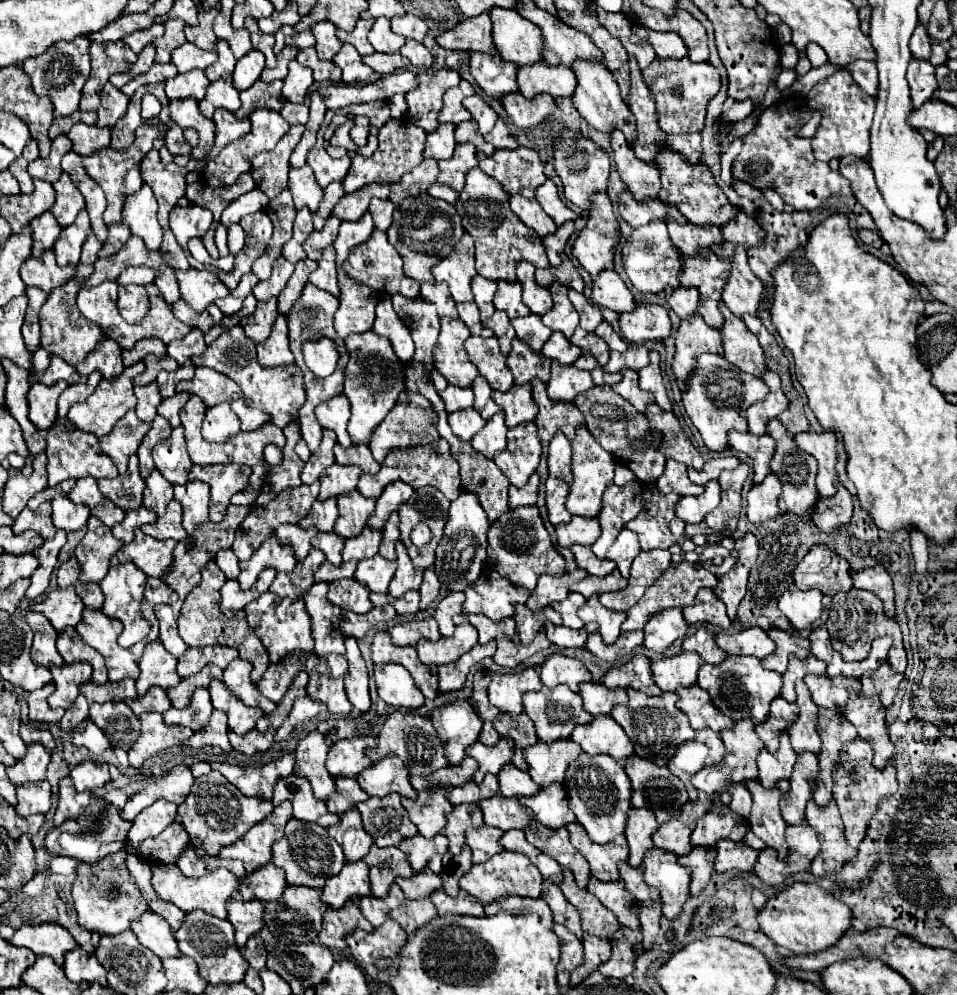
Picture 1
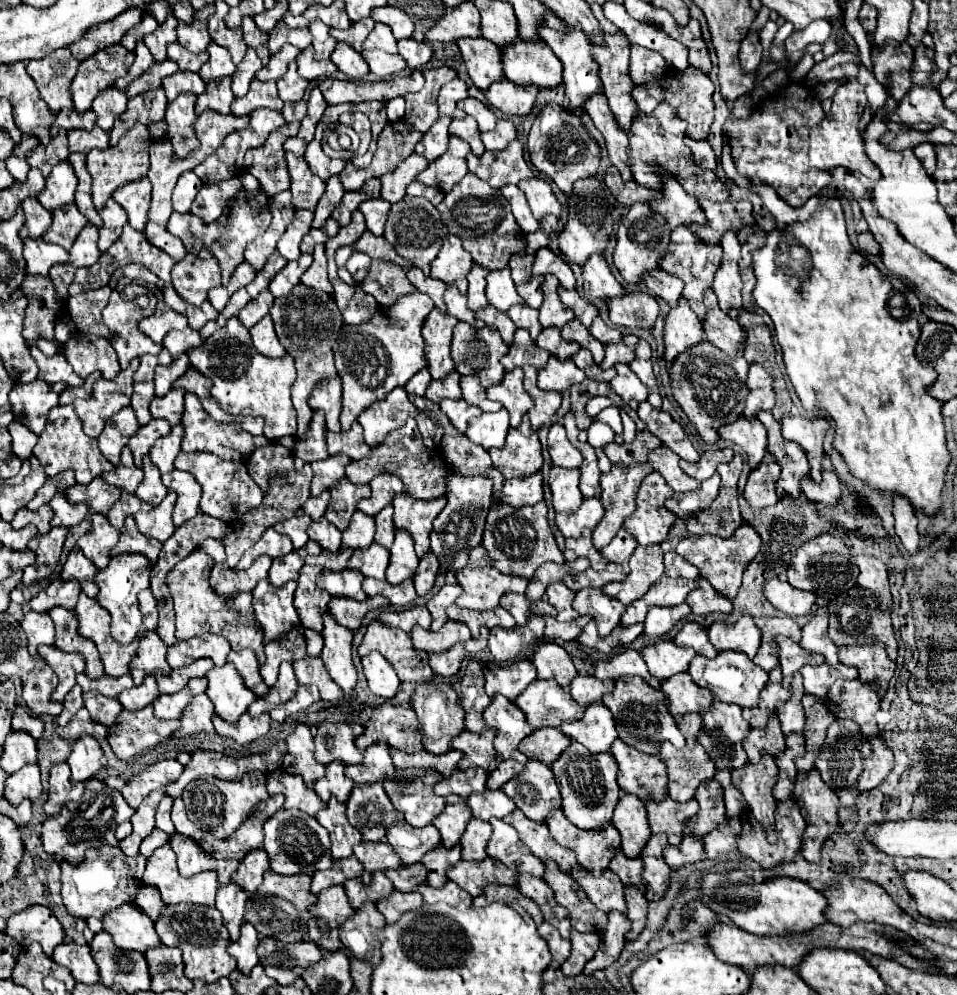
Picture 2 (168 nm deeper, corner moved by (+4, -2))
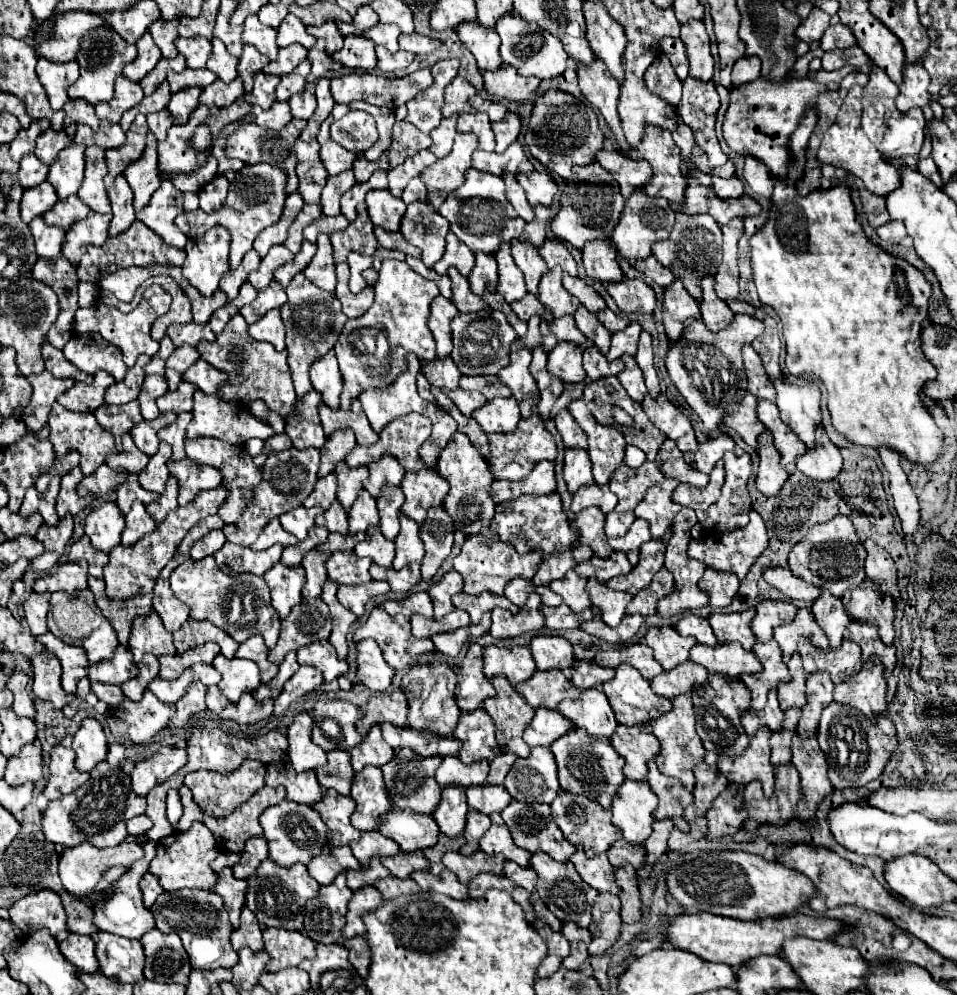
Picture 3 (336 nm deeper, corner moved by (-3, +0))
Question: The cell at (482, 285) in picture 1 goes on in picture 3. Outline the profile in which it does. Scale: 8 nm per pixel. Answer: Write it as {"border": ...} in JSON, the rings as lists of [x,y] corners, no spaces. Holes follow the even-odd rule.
{"border":[[[475,253],[475,267],[469,275],[473,293],[483,295],[483,291],[497,289],[497,261],[489,253]]]}

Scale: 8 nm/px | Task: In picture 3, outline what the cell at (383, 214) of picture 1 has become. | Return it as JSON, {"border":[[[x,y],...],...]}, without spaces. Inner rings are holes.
{"border":[[[375,189],[367,193],[367,207],[373,225],[379,225],[387,231],[399,231],[401,217],[405,215],[407,205],[393,197],[387,189]]]}

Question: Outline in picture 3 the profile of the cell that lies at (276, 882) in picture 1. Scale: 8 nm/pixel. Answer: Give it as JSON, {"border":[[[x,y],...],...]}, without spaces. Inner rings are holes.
{"border":[[[251,837],[245,843],[245,849],[241,853],[239,863],[233,867],[233,875],[237,879],[247,879],[249,873],[253,873],[253,869],[257,869],[257,865],[267,857],[269,857],[269,853],[267,853],[265,837]]]}

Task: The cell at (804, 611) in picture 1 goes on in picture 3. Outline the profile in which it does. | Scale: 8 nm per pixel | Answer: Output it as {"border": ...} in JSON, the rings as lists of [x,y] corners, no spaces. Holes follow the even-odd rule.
{"border":[[[781,565],[767,567],[763,571],[763,579],[769,585],[777,587],[785,597],[789,597],[793,601],[795,599],[799,599],[799,601],[815,601],[819,597],[819,589],[815,585],[805,583],[803,579],[795,577],[789,567],[781,567]]]}

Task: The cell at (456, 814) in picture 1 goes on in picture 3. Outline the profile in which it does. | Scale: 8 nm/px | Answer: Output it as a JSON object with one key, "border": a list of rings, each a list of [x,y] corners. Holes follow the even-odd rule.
{"border":[[[449,785],[441,793],[441,801],[431,813],[431,817],[437,821],[441,833],[447,837],[457,837],[465,829],[465,815],[467,815],[467,797],[465,789],[459,785]]]}

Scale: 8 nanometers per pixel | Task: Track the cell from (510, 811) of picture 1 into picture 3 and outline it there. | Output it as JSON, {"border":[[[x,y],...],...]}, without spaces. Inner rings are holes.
{"border":[[[471,785],[467,787],[467,803],[471,809],[477,809],[485,815],[501,813],[513,797],[503,785]]]}

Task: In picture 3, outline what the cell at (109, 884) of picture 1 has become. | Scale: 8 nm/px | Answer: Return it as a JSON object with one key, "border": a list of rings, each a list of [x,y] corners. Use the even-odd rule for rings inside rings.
{"border":[[[89,841],[77,845],[77,847],[65,847],[59,855],[59,877],[63,881],[63,887],[73,893],[75,897],[83,897],[83,895],[89,895],[93,903],[101,901],[105,897],[105,893],[101,895],[95,895],[93,893],[93,887],[99,883],[103,871],[107,867],[113,867],[113,865],[125,865],[125,867],[131,867],[133,861],[141,859],[143,857],[143,849],[137,845],[137,843],[127,843],[123,841],[121,845],[117,847],[109,847],[109,849],[97,849],[93,845],[89,845]]]}

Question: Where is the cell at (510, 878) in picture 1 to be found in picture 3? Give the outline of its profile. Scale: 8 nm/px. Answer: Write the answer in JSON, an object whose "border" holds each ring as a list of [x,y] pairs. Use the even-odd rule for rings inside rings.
{"border":[[[451,851],[451,853],[443,855],[443,865],[449,871],[453,871],[463,885],[467,885],[477,873],[491,871],[495,875],[501,875],[501,869],[503,869],[503,861],[501,859],[487,857],[485,853],[477,853],[477,857],[471,859],[471,857],[465,857],[461,853],[453,853]]]}

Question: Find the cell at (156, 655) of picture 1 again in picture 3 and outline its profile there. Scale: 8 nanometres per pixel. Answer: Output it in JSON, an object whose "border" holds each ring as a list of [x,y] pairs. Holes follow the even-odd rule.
{"border":[[[151,611],[147,617],[137,617],[133,621],[133,629],[129,635],[129,649],[133,651],[135,663],[139,663],[145,653],[153,653],[155,657],[177,653],[171,641],[171,633],[163,627],[155,611]]]}

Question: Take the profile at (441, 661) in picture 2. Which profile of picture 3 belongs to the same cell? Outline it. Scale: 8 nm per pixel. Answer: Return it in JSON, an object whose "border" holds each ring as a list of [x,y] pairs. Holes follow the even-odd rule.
{"border":[[[457,629],[453,633],[439,633],[439,635],[433,635],[431,641],[435,643],[435,649],[439,649],[443,655],[455,659],[463,647],[463,643],[469,639],[469,633],[467,629]]]}

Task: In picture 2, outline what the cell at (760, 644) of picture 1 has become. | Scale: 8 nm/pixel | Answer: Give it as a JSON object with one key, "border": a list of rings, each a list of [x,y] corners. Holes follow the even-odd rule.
{"border":[[[748,615],[738,619],[736,623],[724,623],[724,621],[712,623],[708,629],[708,637],[718,651],[734,649],[746,653],[750,659],[754,659],[760,647],[760,631],[754,625],[754,619]]]}

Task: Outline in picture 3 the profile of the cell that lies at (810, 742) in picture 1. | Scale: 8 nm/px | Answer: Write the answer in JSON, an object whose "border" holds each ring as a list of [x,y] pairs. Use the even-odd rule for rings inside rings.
{"border":[[[795,653],[787,665],[791,681],[777,687],[777,699],[783,711],[787,711],[789,707],[805,707],[805,671],[801,665],[801,655]]]}

